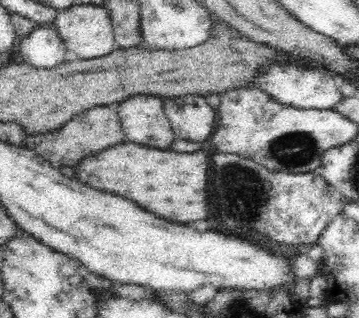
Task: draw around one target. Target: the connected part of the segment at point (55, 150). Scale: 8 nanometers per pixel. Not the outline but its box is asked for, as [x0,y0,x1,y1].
[26,103,126,168]

